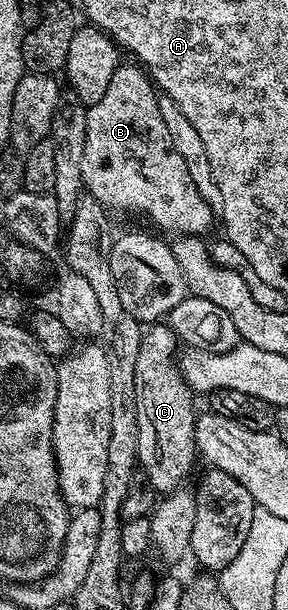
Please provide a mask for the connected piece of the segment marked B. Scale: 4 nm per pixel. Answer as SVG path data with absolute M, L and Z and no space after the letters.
M120 63L101 102L92 104L87 109L85 158L81 158L84 189L88 193L92 192L103 204L140 208L141 211L148 212L155 223L165 228L183 232L182 234L203 234L213 219L212 210L205 198L201 198L181 154L177 154L169 130L165 130L165 118L161 118L156 85L142 67L132 64Z

